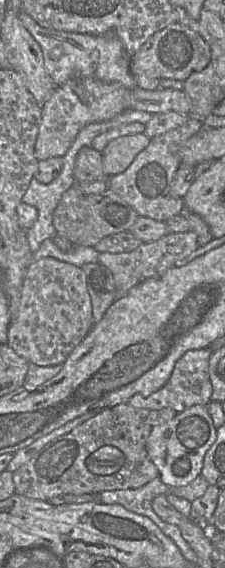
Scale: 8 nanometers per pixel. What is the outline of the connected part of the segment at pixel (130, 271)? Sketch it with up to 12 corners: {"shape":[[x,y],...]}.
{"shape":[[194,231],[168,233],[123,253],[99,253],[116,299],[200,245]]}

